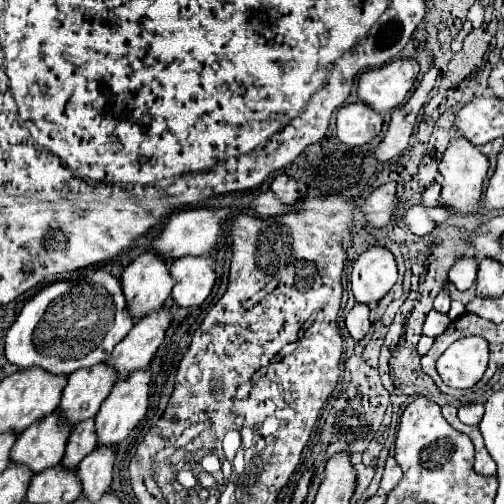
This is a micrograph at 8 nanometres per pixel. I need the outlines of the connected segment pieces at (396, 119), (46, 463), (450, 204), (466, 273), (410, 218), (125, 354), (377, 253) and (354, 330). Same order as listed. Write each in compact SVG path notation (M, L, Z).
M430 67L426 71L426 75L422 77L420 85L416 87L414 95L408 99L408 103L392 113L392 119L388 123L388 131L386 131L384 139L380 141L380 145L374 149L374 155L378 161L382 161L382 163L390 161L390 159L398 157L408 147L412 129L416 125L416 115L422 109L428 93L432 91L436 77L438 77L436 67Z
M56 413L40 419L40 423L32 423L24 435L18 435L12 461L28 465L34 473L60 463L70 431L72 427L60 427L60 423L56 423Z
M464 137L452 139L442 161L440 161L440 173L444 177L440 205L450 211L456 211L460 215L476 211L480 205L480 195L482 195L482 181L488 173L488 157L480 153L480 147L474 147Z
M462 257L456 261L456 265L450 269L450 281L456 285L458 291L466 291L474 285L476 279L476 259L474 257Z
M414 205L410 207L406 213L404 213L404 223L408 225L408 229L422 237L422 235L428 235L432 229L434 229L434 221L430 221L426 209L422 205Z
M166 307L152 311L152 315L144 315L140 323L134 323L130 333L114 347L114 353L108 361L108 365L116 369L118 379L124 379L132 371L146 369L150 365L150 359L162 345L170 323L172 313Z
M386 247L366 249L352 269L352 293L356 303L378 303L396 283L396 261Z
M356 305L348 317L346 317L346 329L352 335L354 341L360 341L366 337L368 329L370 329L370 319L368 319L368 307L364 305Z

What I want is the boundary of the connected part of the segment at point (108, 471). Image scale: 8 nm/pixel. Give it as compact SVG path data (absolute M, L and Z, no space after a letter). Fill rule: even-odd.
M96 447L78 465L78 477L82 481L82 495L96 501L104 495L112 483L114 447Z

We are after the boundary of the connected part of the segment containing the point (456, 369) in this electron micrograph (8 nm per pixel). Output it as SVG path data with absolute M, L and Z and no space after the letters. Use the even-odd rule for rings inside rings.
M464 337L454 341L438 359L436 371L448 387L474 387L488 367L488 343L480 337Z

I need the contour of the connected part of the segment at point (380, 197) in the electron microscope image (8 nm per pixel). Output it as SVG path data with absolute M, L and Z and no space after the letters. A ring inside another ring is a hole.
M386 183L378 187L362 205L366 221L372 227L384 227L390 223L396 201L396 183Z

